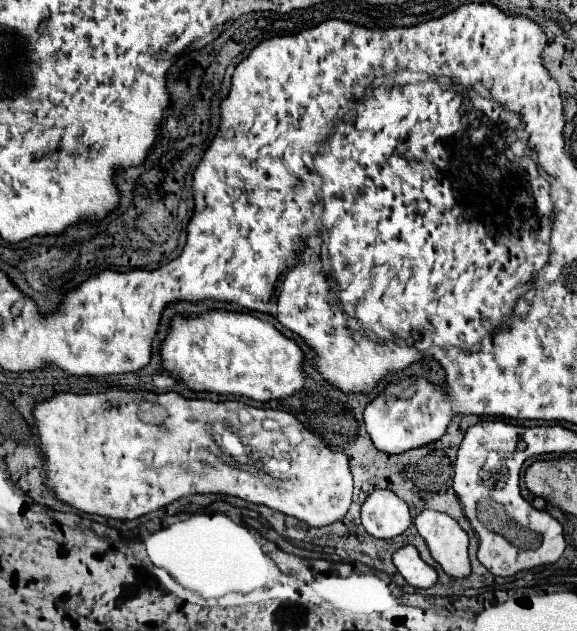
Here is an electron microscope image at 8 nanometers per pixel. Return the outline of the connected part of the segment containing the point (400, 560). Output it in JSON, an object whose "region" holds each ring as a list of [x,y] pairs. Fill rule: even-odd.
{"region":[[[401,546],[393,552],[393,564],[399,574],[415,588],[429,588],[437,582],[437,572],[427,566],[413,546]]]}

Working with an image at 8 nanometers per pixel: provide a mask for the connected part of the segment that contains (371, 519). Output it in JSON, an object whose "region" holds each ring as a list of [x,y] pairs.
{"region":[[[375,490],[361,506],[361,522],[375,538],[395,538],[411,526],[411,514],[391,490]]]}

